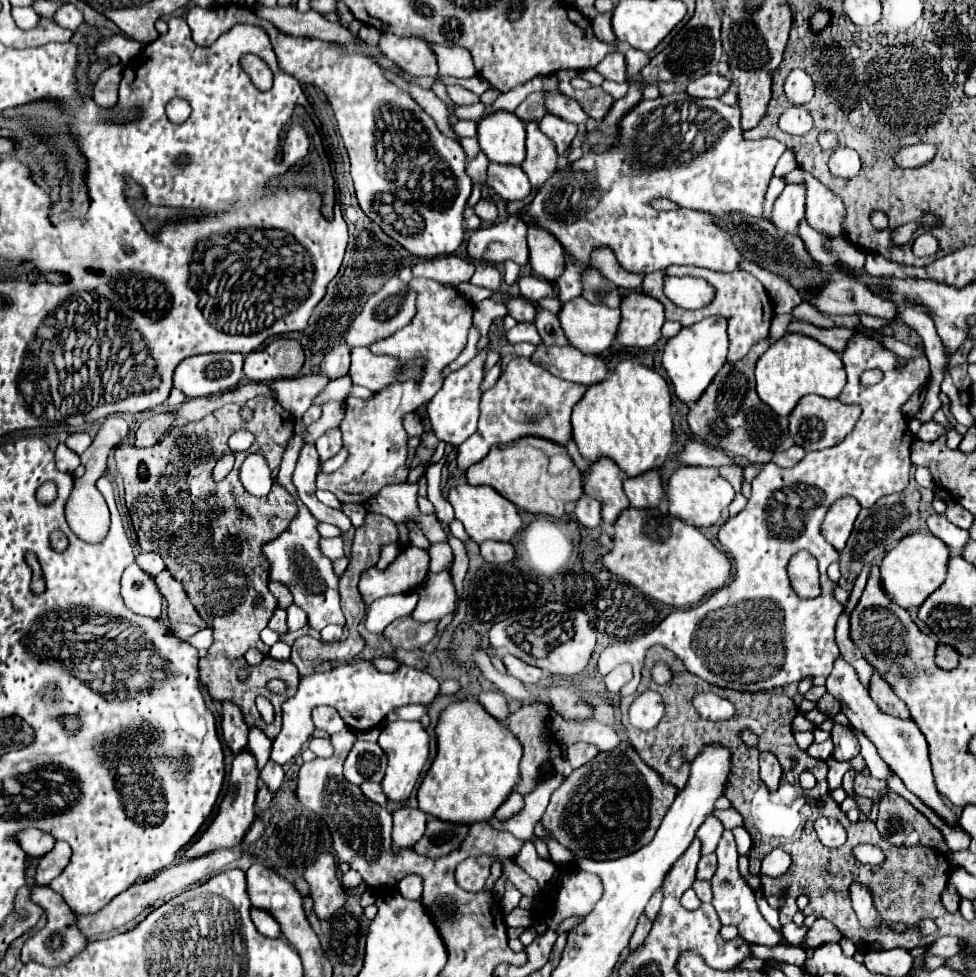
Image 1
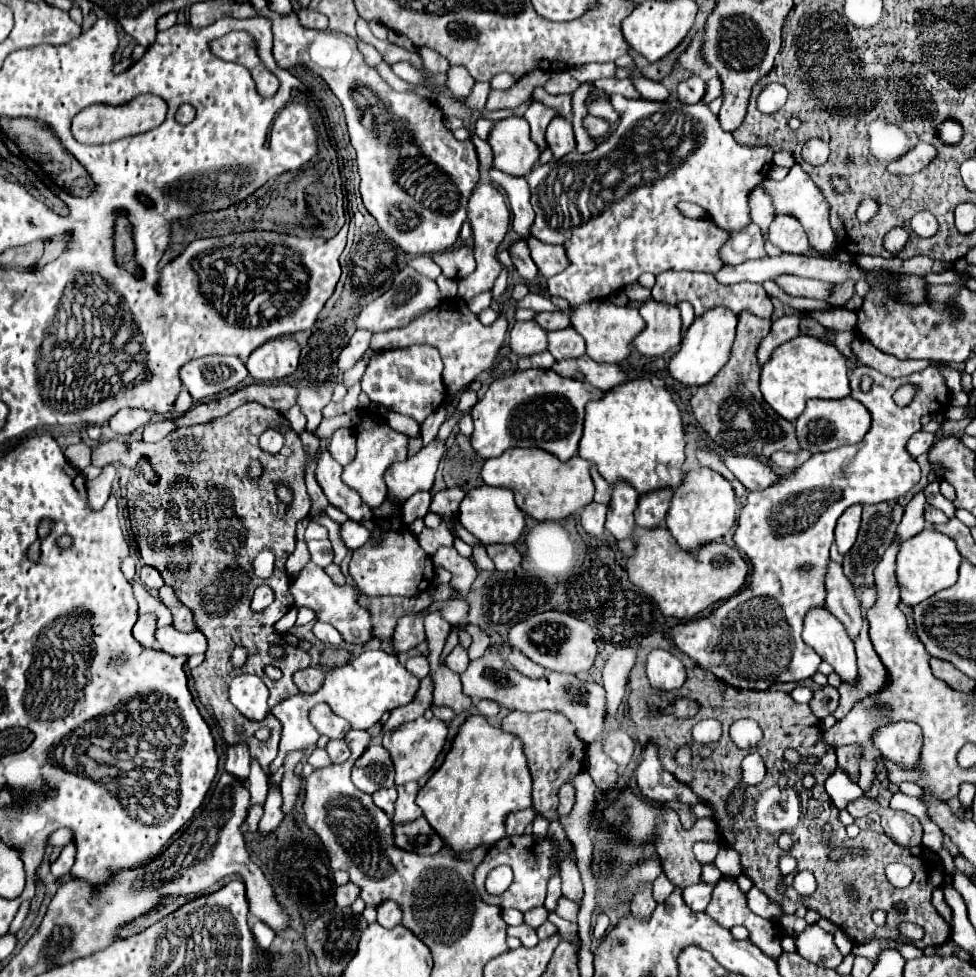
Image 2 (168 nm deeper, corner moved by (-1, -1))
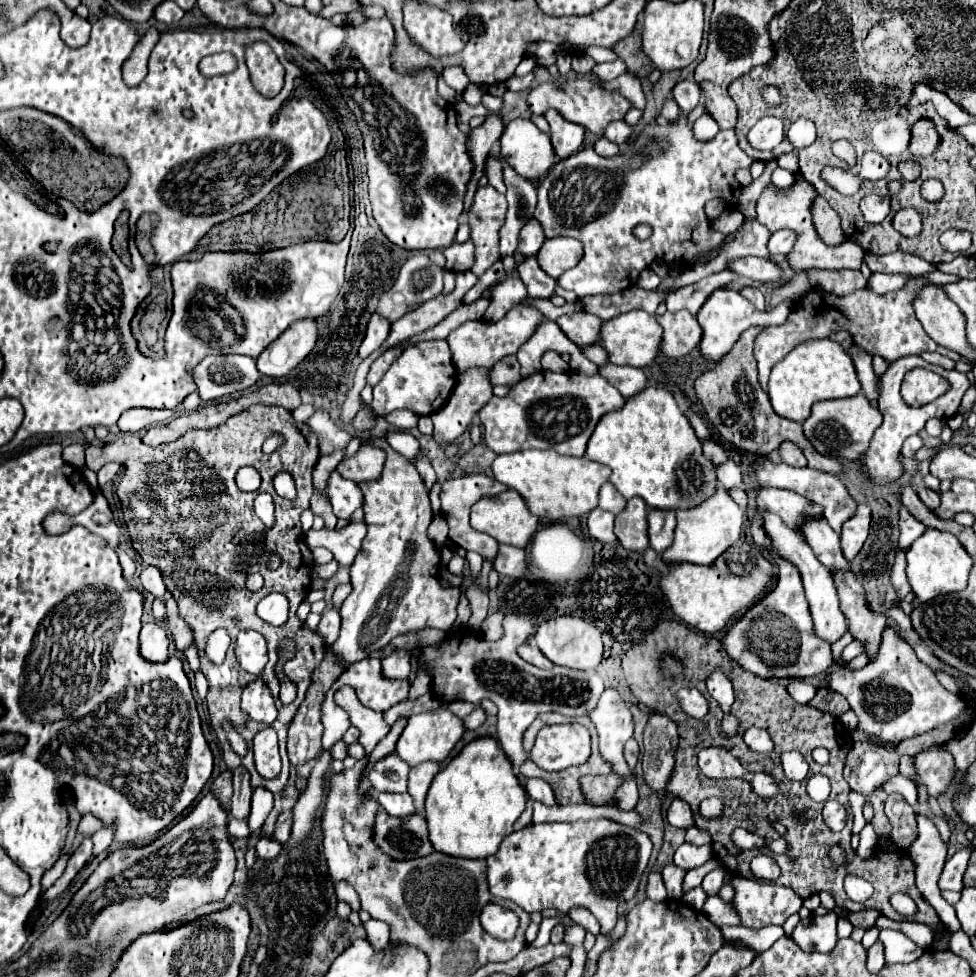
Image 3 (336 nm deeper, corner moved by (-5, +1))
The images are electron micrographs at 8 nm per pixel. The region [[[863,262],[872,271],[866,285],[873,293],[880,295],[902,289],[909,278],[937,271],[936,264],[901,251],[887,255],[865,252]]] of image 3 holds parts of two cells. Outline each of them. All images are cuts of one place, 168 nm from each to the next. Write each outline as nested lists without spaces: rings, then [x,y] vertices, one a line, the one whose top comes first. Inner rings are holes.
[[[901,251],[887,255],[875,255],[865,252],[863,262],[868,265],[872,273],[879,272],[909,278],[927,275],[937,271],[936,264]]]
[[[874,272],[872,276],[867,279],[866,285],[873,293],[882,295],[902,289],[908,280],[909,277]]]

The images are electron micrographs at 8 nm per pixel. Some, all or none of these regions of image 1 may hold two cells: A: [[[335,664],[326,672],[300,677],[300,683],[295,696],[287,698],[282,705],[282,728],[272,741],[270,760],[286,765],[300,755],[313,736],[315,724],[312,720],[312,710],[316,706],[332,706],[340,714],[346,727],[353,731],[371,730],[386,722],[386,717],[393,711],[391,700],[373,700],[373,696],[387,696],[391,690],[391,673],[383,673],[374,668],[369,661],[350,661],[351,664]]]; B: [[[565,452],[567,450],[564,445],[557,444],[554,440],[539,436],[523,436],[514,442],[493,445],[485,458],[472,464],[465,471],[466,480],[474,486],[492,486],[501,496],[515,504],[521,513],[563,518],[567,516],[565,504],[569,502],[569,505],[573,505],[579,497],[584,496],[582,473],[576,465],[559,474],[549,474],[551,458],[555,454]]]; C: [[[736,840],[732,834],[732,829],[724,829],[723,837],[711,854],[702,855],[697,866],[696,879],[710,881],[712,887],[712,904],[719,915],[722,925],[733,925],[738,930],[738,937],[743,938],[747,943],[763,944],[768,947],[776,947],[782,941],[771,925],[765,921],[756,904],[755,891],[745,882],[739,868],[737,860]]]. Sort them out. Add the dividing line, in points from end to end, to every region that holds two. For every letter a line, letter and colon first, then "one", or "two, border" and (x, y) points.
A: one
B: one
C: two, border (715, 851), (717, 864), (710, 881)

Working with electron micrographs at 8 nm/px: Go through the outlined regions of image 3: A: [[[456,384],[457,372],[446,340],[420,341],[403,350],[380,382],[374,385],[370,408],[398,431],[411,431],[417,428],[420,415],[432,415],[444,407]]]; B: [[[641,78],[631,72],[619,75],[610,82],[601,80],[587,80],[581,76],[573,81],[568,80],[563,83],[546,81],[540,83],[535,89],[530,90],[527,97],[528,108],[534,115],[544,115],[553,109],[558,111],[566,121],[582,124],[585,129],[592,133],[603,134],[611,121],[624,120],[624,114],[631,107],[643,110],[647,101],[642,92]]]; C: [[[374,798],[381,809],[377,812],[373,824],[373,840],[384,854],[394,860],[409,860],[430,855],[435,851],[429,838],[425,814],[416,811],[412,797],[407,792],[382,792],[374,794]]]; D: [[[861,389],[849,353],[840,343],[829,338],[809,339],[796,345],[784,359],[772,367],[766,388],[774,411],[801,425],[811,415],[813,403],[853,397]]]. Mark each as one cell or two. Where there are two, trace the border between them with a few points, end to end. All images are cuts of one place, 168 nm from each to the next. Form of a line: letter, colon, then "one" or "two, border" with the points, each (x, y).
A: two, border (418, 416), (411, 410), (396, 409), (388, 412), (383, 417)
B: two, border (601, 82), (606, 89), (616, 91), (626, 97), (632, 106)
C: two, border (381, 808), (397, 817), (404, 817), (407, 814), (417, 812)
D: one

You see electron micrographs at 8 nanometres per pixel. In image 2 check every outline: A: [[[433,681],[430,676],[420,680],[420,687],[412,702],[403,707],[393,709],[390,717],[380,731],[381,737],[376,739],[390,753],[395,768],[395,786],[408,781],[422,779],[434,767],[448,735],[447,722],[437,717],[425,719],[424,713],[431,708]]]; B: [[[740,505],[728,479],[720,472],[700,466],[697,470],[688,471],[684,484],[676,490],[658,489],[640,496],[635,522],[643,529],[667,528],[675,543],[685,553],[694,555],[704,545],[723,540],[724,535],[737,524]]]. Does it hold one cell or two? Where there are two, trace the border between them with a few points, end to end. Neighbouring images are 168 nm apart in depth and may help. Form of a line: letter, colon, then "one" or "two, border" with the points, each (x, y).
A: two, border (422, 717), (419, 716), (390, 729), (381, 737), (380, 742)
B: two, border (673, 490), (669, 508), (664, 526)

